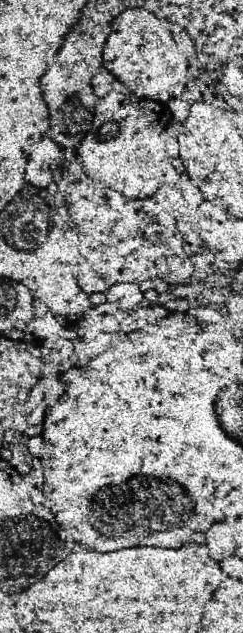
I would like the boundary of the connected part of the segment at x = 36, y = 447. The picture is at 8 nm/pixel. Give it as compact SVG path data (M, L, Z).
M42 436L29 438L26 442L26 445L31 454L36 458L42 458L42 455L44 455L44 451L46 451L46 446L44 445Z

